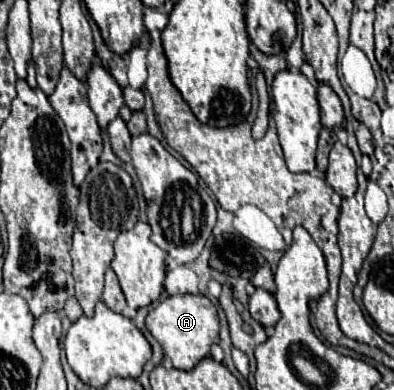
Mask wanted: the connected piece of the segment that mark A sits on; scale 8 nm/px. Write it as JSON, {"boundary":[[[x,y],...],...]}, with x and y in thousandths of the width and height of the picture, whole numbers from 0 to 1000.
{"boundary":[[[437,756],[416,767],[371,813],[371,844],[411,885],[416,910],[457,951],[482,951],[492,936],[533,910],[533,890],[558,874],[558,818],[548,787],[518,756]]]}

